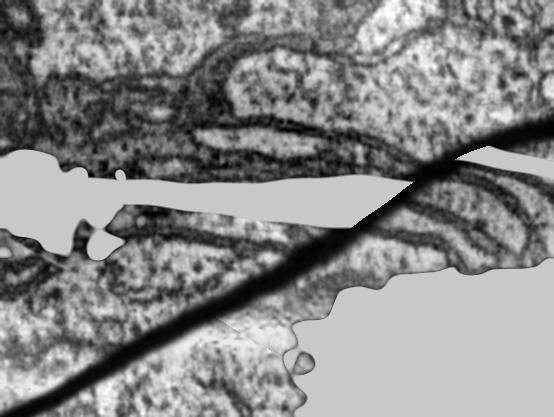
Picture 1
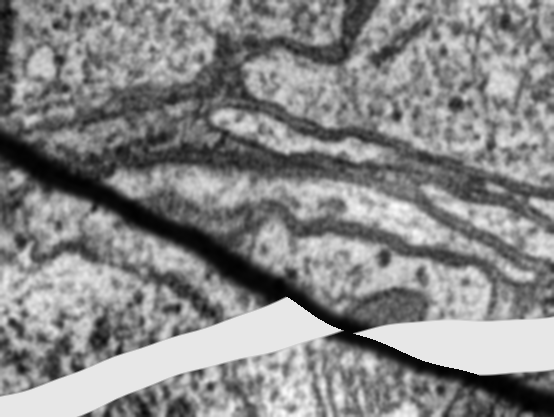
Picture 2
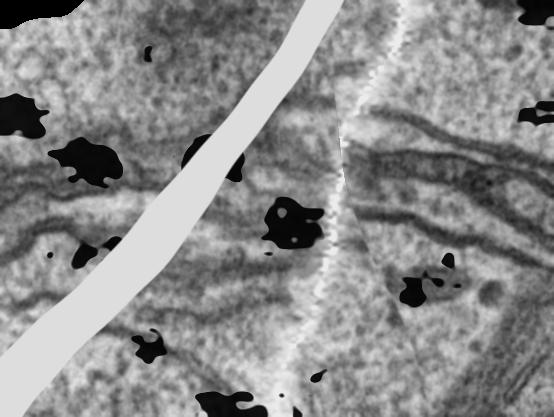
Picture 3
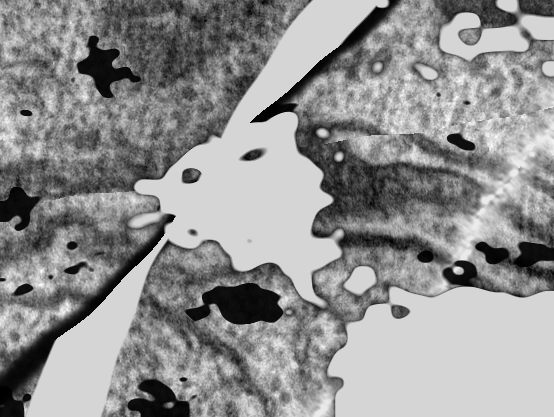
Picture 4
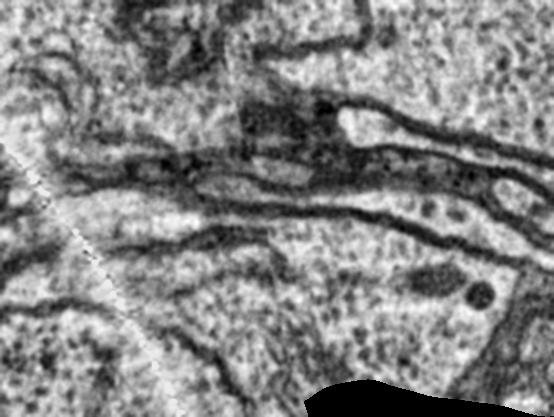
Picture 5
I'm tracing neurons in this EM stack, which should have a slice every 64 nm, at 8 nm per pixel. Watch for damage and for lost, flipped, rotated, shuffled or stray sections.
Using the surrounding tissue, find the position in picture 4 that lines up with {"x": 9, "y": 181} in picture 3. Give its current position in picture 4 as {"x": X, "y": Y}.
{"x": 0, "y": 177}

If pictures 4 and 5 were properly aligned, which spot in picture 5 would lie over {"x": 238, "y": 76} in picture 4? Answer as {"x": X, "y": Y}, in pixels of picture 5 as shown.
{"x": 254, "y": 42}

